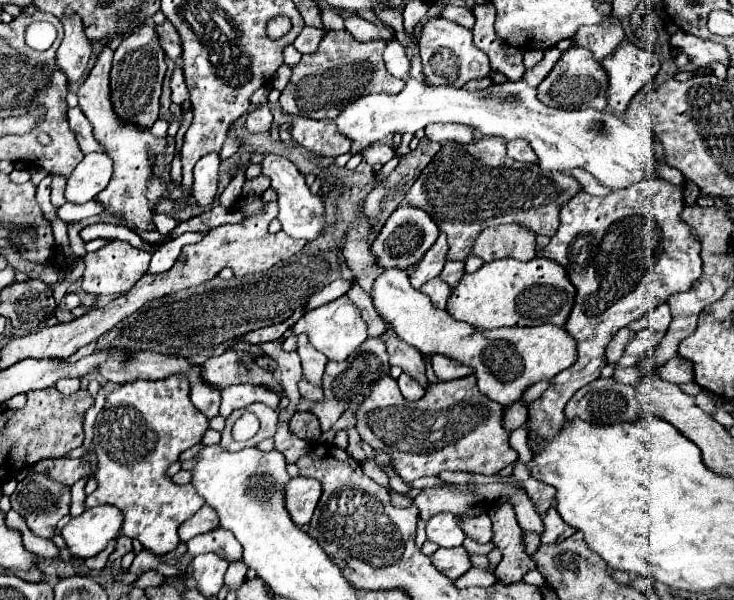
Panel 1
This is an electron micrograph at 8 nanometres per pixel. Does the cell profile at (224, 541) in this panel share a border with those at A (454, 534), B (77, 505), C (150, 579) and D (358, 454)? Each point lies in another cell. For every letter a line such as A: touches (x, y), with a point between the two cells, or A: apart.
A: apart
B: apart
C: apart
D: apart

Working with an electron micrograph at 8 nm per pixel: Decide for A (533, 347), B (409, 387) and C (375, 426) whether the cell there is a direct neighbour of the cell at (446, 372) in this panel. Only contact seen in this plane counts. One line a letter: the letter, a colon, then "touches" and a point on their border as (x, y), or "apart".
A: touches (455, 360)
B: apart
C: touches (458, 378)

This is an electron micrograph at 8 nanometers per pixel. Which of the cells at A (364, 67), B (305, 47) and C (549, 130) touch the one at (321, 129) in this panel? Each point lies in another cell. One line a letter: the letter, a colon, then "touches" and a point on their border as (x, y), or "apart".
A: touches (311, 117)
B: apart
C: touches (343, 134)

